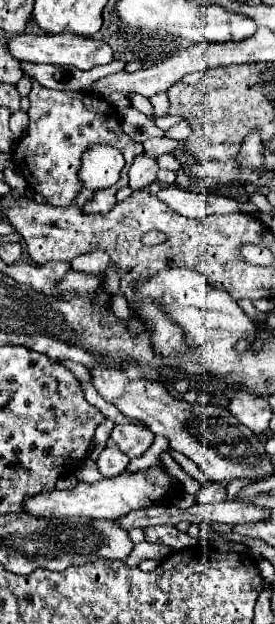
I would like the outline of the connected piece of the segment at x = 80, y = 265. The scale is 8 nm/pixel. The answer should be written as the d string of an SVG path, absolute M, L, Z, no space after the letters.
M95 251L95 253L85 253L79 255L71 261L71 269L73 271L81 271L81 273L91 273L95 271L95 275L99 275L99 271L107 271L109 265L109 255L103 251Z

